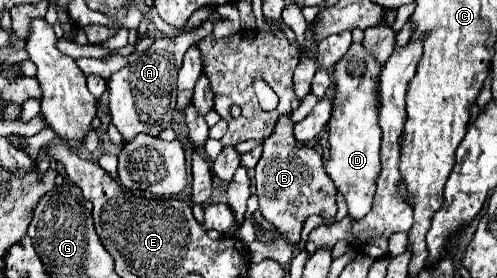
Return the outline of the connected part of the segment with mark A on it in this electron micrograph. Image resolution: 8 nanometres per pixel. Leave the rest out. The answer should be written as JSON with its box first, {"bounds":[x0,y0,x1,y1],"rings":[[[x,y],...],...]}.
{"bounds":[106,19,214,141],"rings":[[[208,19],[192,31],[178,33],[178,37],[156,39],[148,47],[146,53],[132,53],[128,57],[128,63],[106,79],[106,87],[108,87],[108,95],[110,95],[108,107],[110,107],[112,123],[118,127],[124,141],[132,141],[138,133],[148,133],[148,135],[156,137],[158,131],[162,131],[164,127],[168,127],[172,123],[174,111],[176,111],[176,95],[174,95],[176,75],[180,71],[184,53],[194,43],[198,43],[200,39],[210,35],[212,27],[214,27],[214,19]]]}

